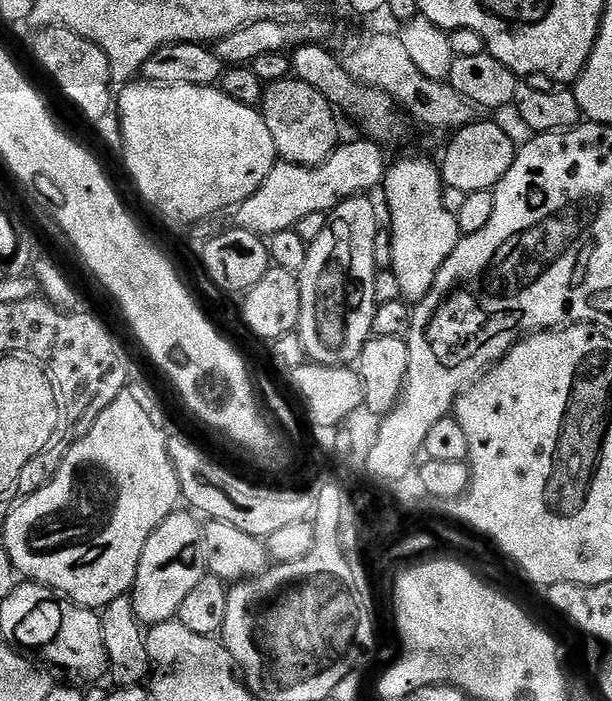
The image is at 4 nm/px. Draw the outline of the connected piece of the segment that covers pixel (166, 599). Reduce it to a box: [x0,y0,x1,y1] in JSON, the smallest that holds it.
[130,511,209,626]

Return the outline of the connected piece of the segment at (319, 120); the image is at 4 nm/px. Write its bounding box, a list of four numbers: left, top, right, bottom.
[262,78,341,168]

